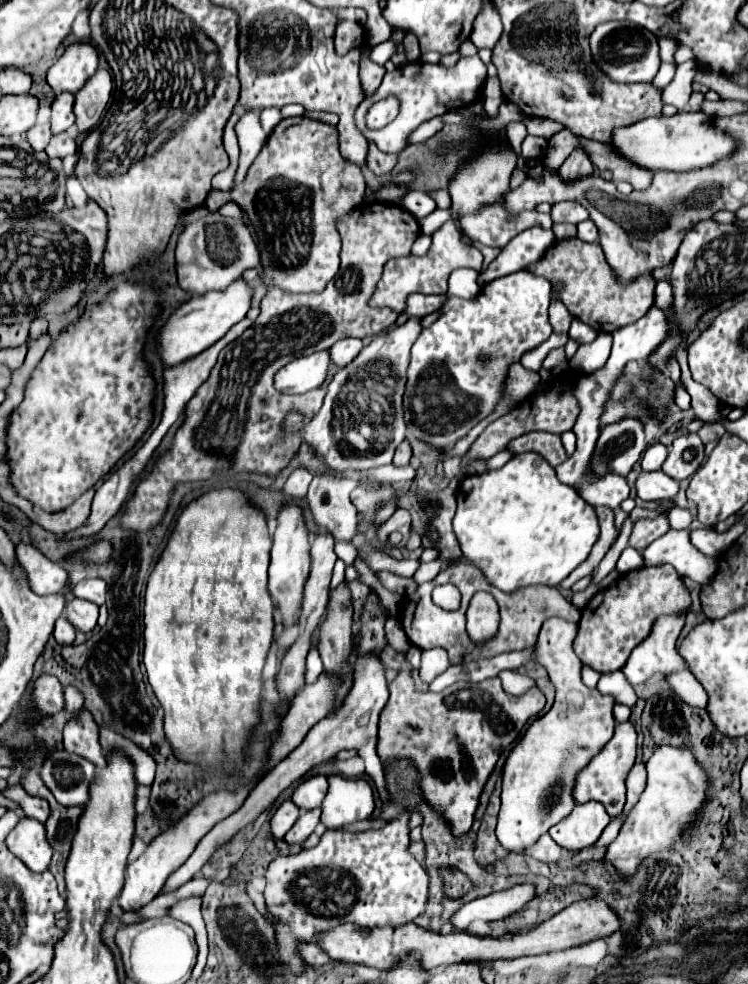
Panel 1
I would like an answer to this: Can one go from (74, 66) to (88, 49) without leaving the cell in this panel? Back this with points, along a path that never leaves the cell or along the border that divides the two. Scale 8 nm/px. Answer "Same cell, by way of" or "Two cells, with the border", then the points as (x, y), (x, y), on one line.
Same cell, by way of (77, 66)

